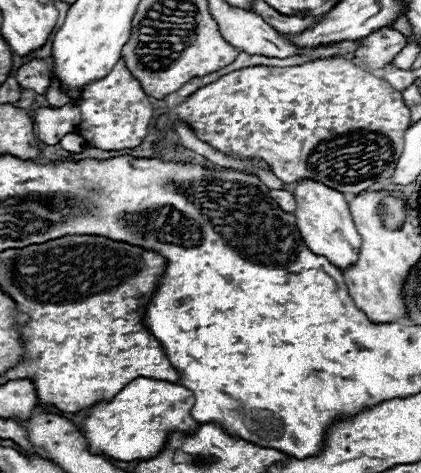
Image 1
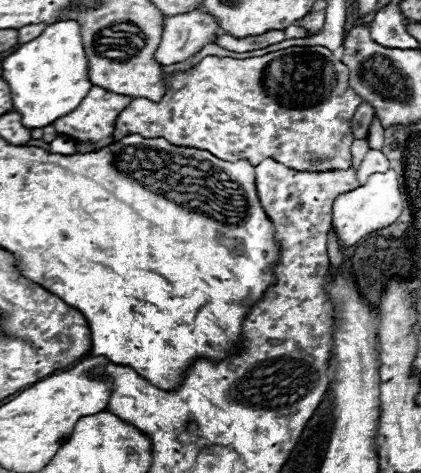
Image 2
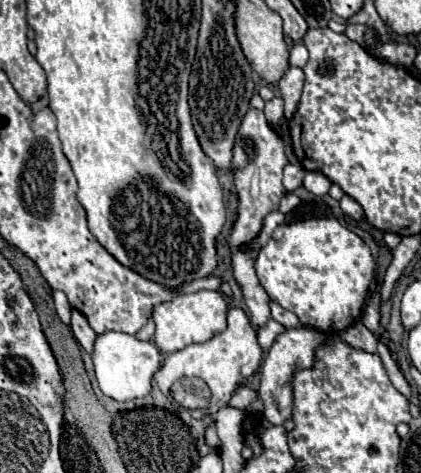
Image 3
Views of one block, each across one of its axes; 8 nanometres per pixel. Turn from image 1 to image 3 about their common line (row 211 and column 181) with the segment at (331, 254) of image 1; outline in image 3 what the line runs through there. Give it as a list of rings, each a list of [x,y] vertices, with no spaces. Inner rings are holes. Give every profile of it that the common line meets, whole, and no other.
[[[200,290],[194,294],[178,294],[174,300],[158,304],[152,312],[152,318],[156,322],[156,332],[154,332],[154,344],[162,352],[176,352],[182,350],[190,344],[196,342],[206,342],[212,336],[220,334],[226,330],[226,312],[228,304],[218,290]]]

